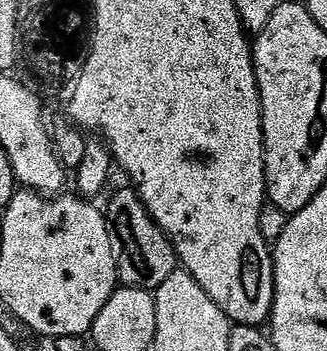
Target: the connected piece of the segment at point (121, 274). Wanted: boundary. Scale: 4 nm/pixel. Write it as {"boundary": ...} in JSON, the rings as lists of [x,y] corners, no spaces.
{"boundary":[[[125,184],[122,190],[111,194],[108,195],[110,198],[107,217],[117,252],[117,276],[120,285],[156,292],[163,280],[167,280],[167,276],[171,276],[174,270],[178,269],[179,263],[173,243],[159,228],[159,224],[155,224],[143,204],[141,195],[132,185]]]}

